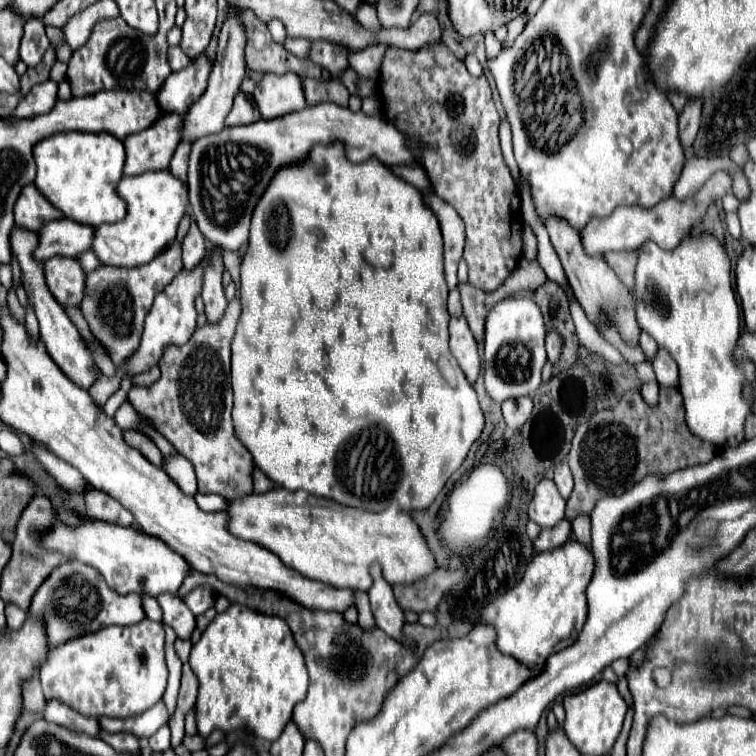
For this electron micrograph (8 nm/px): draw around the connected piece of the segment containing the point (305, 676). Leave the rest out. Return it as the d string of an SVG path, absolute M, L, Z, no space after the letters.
M233 603L229 605L227 611L223 613L217 613L217 617L209 623L209 627L203 631L201 639L193 645L191 649L191 657L189 657L189 665L193 669L193 673L197 675L199 679L199 697L197 697L197 731L201 737L207 737L211 731L215 729L221 729L225 733L229 731L237 731L237 729L245 729L249 733L253 733L255 737L261 737L265 741L275 741L283 727L291 721L291 715L293 715L293 707L297 703L301 703L301 699L305 699L305 691L307 691L307 685L309 685L309 673L305 671L305 661L301 659L301 651L297 651L297 645L293 643L293 633L289 631L289 625L285 623L285 619L277 619L277 617L269 617L269 615L261 615L259 611L253 611L245 605L239 605L239 603Z

